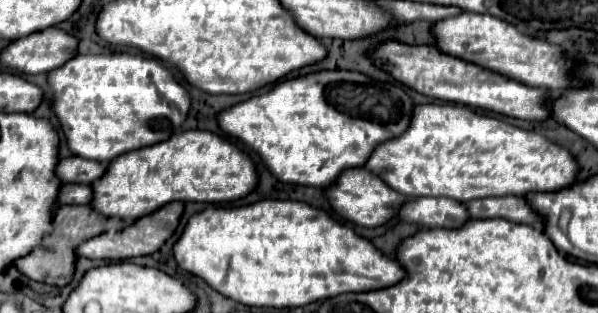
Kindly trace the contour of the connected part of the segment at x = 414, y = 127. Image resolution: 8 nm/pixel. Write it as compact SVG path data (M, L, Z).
M425 103L415 105L409 127L399 137L387 139L373 149L363 169L375 173L391 189L405 197L449 197L465 203L479 197L521 197L531 189L563 189L563 185L571 185L571 181L575 181L577 163L567 149L537 133L523 131L495 117L477 115L475 111L461 105Z

